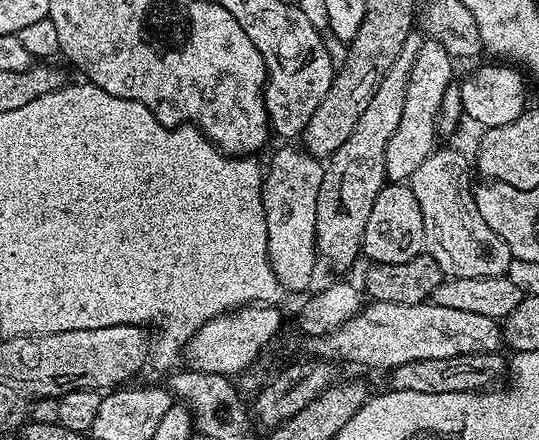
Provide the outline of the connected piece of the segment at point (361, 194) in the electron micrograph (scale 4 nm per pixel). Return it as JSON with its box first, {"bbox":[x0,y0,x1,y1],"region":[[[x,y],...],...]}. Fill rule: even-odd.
{"bbox":[315,29,424,271],"region":[[[412,29],[409,37],[405,37],[397,61],[393,61],[381,77],[365,113],[361,113],[361,121],[357,121],[353,133],[349,133],[345,145],[326,160],[321,189],[318,190],[315,245],[318,254],[322,258],[324,255],[339,271],[353,266],[355,258],[360,258],[365,224],[369,222],[369,213],[373,213],[373,201],[377,201],[377,193],[381,193],[388,182],[389,137],[393,137],[401,121],[409,73],[413,73],[413,61],[417,61],[417,53],[421,53],[424,38],[424,32],[419,29]]]}

